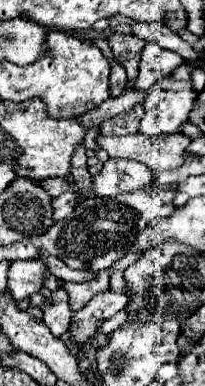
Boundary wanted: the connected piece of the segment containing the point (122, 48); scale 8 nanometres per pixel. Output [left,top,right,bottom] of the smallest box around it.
[108,35,146,83]

